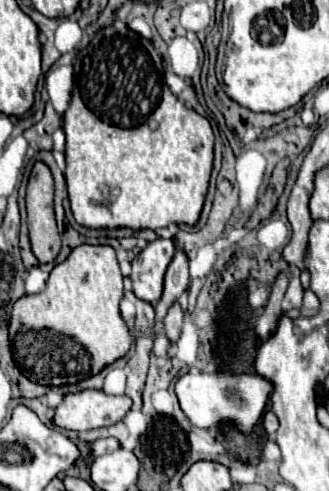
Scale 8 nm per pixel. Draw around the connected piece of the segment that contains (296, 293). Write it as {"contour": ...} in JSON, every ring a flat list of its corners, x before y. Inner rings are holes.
{"contour":[[290,265,290,285,288,285,288,291,286,291,286,299,296,307,296,309,300,309,300,305,302,305,302,293,304,293,304,289,302,289,302,285,300,285,300,269,296,267,296,265]]}

